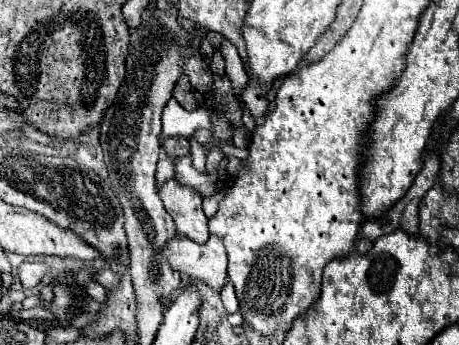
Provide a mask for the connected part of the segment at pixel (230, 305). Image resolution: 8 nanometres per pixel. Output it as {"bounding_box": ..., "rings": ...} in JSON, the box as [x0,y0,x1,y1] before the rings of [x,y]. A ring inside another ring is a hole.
{"bounding_box":[221,282,239,314],"rings":[[[231,282],[227,286],[223,286],[221,300],[223,300],[223,306],[225,306],[225,310],[229,314],[233,314],[233,312],[239,310],[239,304],[237,304],[237,298],[235,298],[235,290],[233,290],[233,284]]]}

